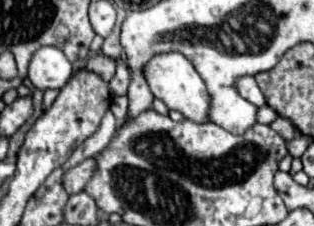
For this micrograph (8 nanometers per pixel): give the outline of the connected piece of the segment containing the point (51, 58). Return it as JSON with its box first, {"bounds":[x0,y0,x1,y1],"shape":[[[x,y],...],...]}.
{"bounds":[27,47,73,89],"shape":[[[39,47],[29,61],[27,77],[35,89],[61,89],[71,75],[73,67],[57,47]]]}

